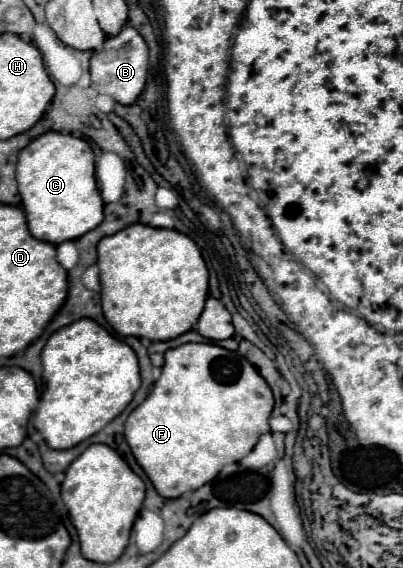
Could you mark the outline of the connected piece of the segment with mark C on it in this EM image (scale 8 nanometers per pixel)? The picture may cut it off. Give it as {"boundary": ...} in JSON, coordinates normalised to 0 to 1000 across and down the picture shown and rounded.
{"boundary":[[[114,231],[79,245],[45,273],[45,336],[74,410],[129,431],[184,424],[253,393],[258,354],[233,315],[233,269],[213,245],[174,234]]]}

